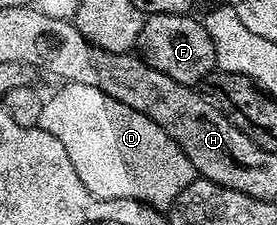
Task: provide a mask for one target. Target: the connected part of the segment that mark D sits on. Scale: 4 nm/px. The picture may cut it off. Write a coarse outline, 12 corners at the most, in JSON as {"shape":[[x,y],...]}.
{"shape":[[64,83],[42,130],[83,188],[168,208],[195,171],[147,116]]}

